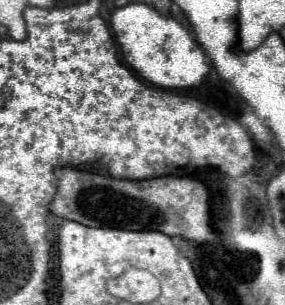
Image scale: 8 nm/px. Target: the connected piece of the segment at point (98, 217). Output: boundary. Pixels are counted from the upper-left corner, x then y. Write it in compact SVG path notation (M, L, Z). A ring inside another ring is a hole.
M57 168L57 194L49 210L55 216L79 222L83 226L107 226L123 230L159 230L167 236L183 236L193 242L213 242L215 234L209 226L209 194L207 188L193 178L161 176L151 180L115 180L81 172L75 168Z

